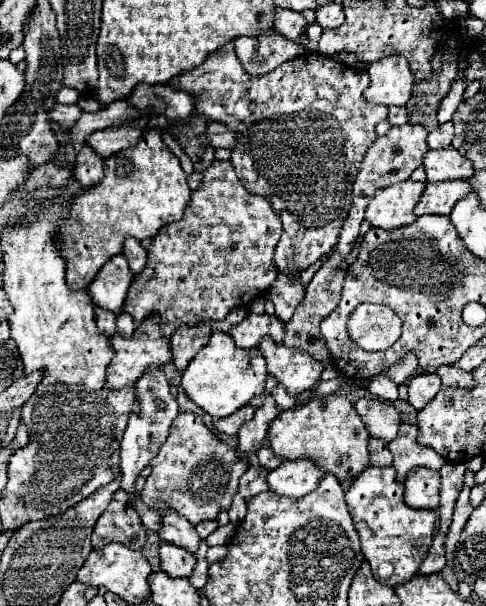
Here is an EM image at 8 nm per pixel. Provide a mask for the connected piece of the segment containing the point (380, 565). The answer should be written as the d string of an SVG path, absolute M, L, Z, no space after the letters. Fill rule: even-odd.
M369 465L351 485L345 497L355 529L361 539L361 551L373 569L373 577L389 587L401 585L417 575L421 561L433 539L435 511L417 511L403 501L403 483L395 479L393 467Z

